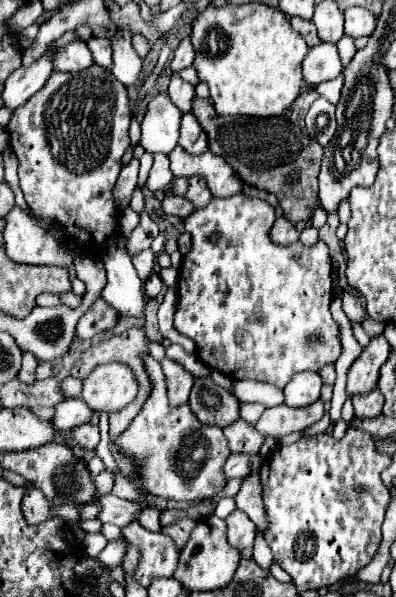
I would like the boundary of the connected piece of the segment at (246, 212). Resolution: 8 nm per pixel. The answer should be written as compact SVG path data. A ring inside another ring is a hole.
M238 193L228 199L212 199L208 207L198 209L190 217L184 219L184 227L192 235L192 249L188 255L184 255L180 275L178 275L178 307L176 307L174 327L182 335L196 341L196 357L202 363L206 363L208 367L222 371L222 373L230 375L232 379L260 379L260 381L268 381L268 383L274 383L280 389L284 389L286 383L296 373L300 373L300 371L318 373L324 365L334 363L342 353L342 345L340 345L340 325L330 315L330 301L332 301L334 293L332 293L332 261L330 261L326 243L318 241L314 247L304 247L302 243L294 243L288 247L274 245L270 239L270 229L272 229L274 221L276 221L276 213L268 201L262 201L256 197L250 199L244 193Z

